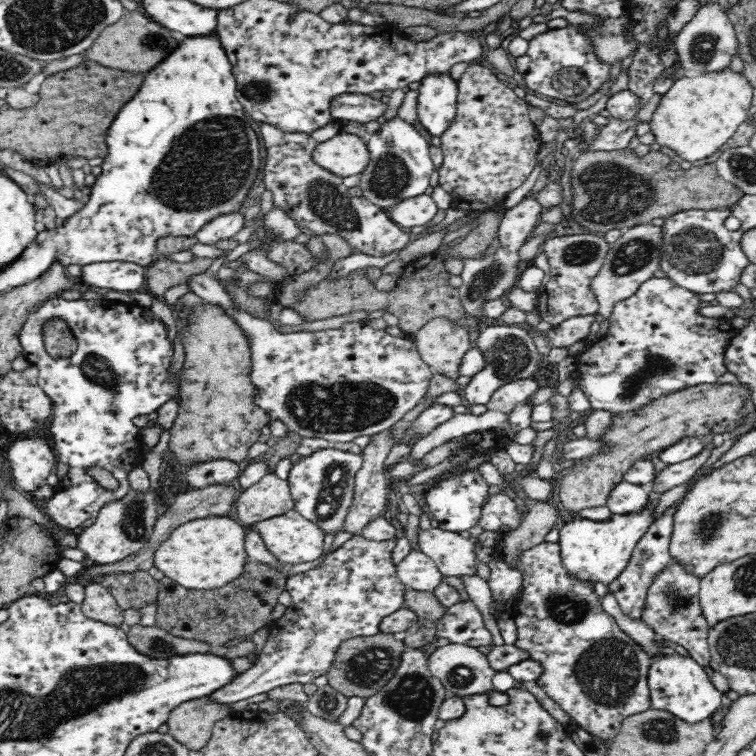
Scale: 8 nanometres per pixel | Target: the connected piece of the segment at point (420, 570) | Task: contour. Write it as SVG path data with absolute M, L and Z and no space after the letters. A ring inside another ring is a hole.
M410 549L395 566L395 571L406 587L417 591L433 591L443 577L434 560L420 549Z

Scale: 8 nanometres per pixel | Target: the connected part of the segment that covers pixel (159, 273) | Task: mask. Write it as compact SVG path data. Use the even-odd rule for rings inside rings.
M196 256L188 262L176 262L159 257L147 268L145 280L153 297L164 298L170 287L177 285L185 289L188 276L204 272L213 259L207 256Z

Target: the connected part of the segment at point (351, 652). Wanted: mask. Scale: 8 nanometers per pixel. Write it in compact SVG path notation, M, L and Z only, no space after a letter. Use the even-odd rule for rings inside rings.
M382 631L372 636L357 636L342 641L335 650L330 671L326 674L327 682L348 698L350 696L368 698L392 678L400 664L404 646L403 641L394 639L393 634Z

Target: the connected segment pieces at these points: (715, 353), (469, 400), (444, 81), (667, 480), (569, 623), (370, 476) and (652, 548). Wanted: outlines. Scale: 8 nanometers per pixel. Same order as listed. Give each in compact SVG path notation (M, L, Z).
M666 277L649 278L639 284L638 290L630 298L617 302L611 312L608 332L591 342L583 354L576 356L576 372L580 379L578 386L590 401L590 408L611 413L626 412L688 386L715 384L722 374L726 374L726 346L730 344L730 338L738 334L738 330L729 320L698 315L698 304L698 294L676 286Z
M516 325L486 326L482 332L477 332L476 349L484 357L484 369L470 377L470 382L462 393L465 403L469 407L474 404L486 405L494 392L504 384L514 380L532 378L540 368L539 363L542 360L529 332L523 328L518 328Z
M450 72L428 74L417 90L417 113L428 133L440 136L457 114L458 83Z
M704 447L697 456L666 466L662 472L655 476L653 491L666 492L668 489L687 483L710 460L712 451L712 449Z
M544 540L520 551L513 558L513 567L521 574L519 602L509 611L517 628L513 645L527 652L529 659L541 666L542 672L535 680L536 686L552 698L580 729L609 743L620 732L626 717L651 708L647 685L651 656L603 609L594 585L572 575L564 567L560 552L560 541Z
M389 430L378 432L376 435L372 435L372 444L366 446L362 453L363 466L361 472L356 474L355 478L355 492L354 500L346 520L344 520L344 528L342 530L348 530L348 532L356 532L356 530L362 530L365 526L368 526L374 518L381 516L385 510L385 504L387 504L386 498L390 493L389 482L386 475L382 472L387 472L385 467L385 461L388 454L391 452L392 443L388 439Z
M682 499L673 502L662 511L662 514L652 523L648 532L642 536L634 547L633 555L630 557L626 568L618 575L618 578L607 585L607 588L616 598L622 614L629 616L632 620L641 618L644 604L646 604L646 591L653 576L671 561L672 555L669 548L673 532L674 512L678 510L680 502L682 502Z

